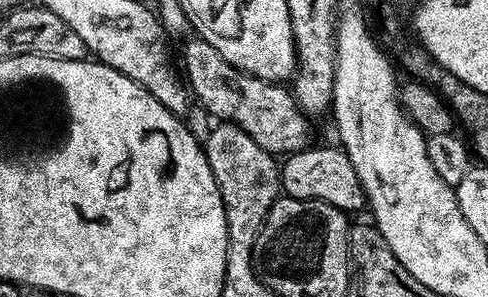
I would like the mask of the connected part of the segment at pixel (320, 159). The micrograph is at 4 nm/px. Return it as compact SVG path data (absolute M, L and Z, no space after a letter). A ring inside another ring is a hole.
M311 145L305 151L296 151L281 164L280 187L292 199L319 199L336 209L353 213L367 206L366 194L352 169L352 161L346 152L334 147Z

